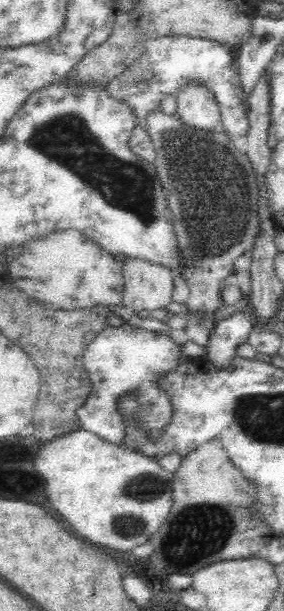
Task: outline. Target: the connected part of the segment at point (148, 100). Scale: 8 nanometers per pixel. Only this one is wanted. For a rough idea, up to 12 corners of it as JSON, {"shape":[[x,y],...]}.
{"shape":[[154,38],[106,90],[138,118],[206,84],[224,132],[248,136],[234,46]]}

